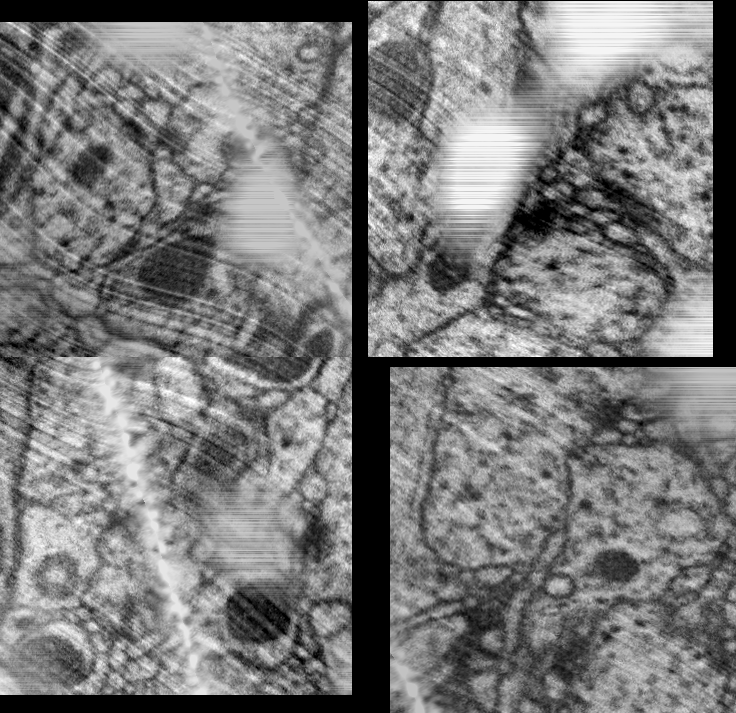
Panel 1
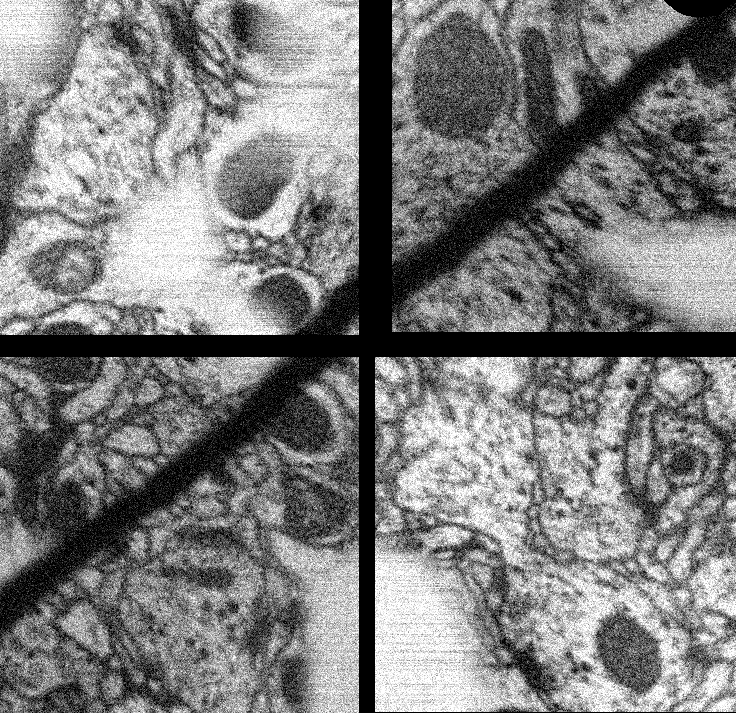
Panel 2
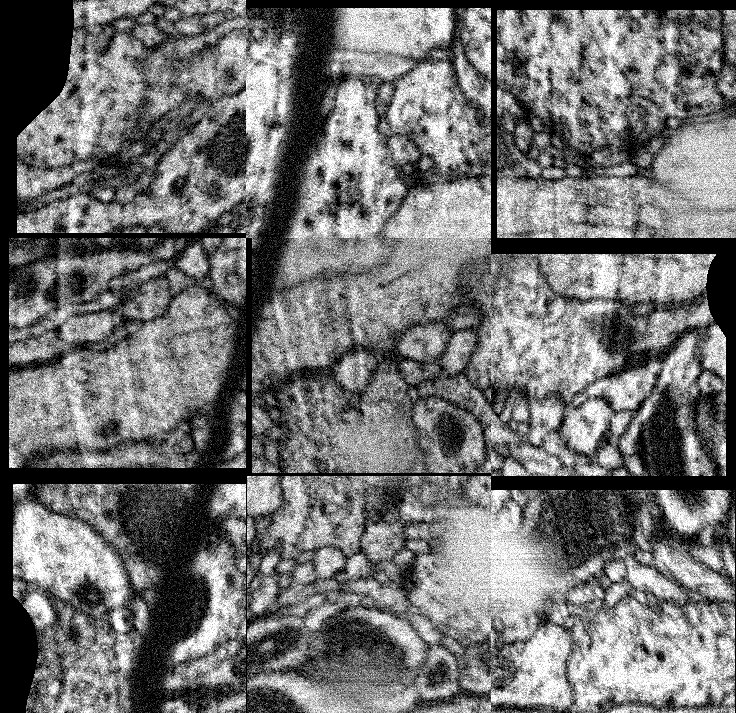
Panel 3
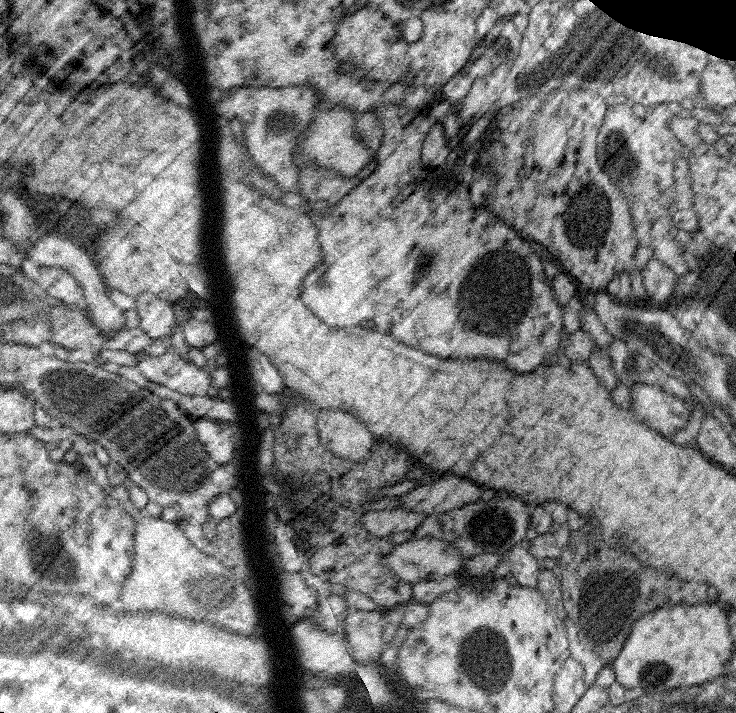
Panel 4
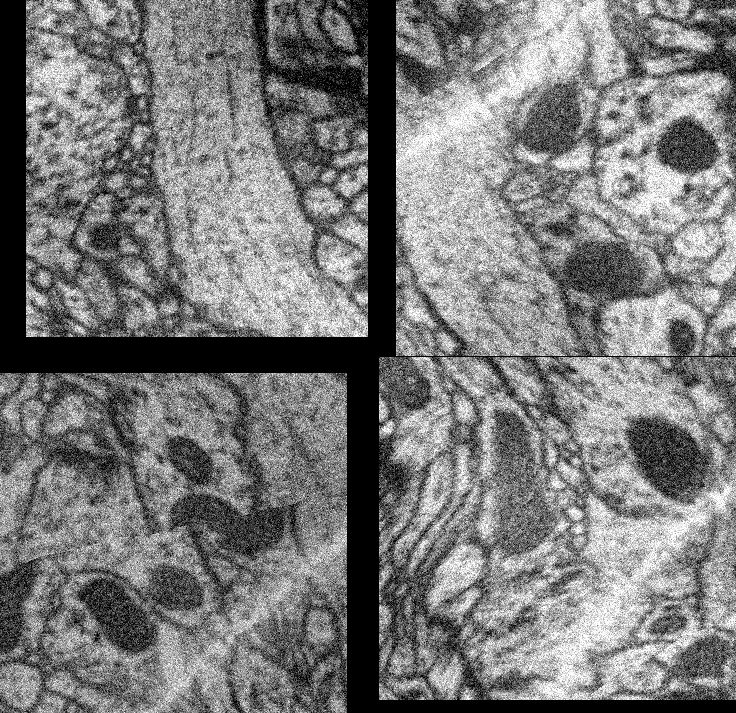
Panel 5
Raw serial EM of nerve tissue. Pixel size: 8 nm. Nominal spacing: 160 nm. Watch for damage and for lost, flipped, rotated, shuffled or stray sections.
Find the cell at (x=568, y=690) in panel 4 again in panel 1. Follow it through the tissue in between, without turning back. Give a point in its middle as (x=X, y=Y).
(x=77, y=291)

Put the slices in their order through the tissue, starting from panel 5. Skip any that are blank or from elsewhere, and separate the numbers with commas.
5, 4, 3, 1, 2

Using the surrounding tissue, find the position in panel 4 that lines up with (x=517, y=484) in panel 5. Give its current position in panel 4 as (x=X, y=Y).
(x=124, y=418)

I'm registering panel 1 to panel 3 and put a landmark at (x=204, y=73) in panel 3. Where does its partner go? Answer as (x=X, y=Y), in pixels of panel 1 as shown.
(x=681, y=611)

